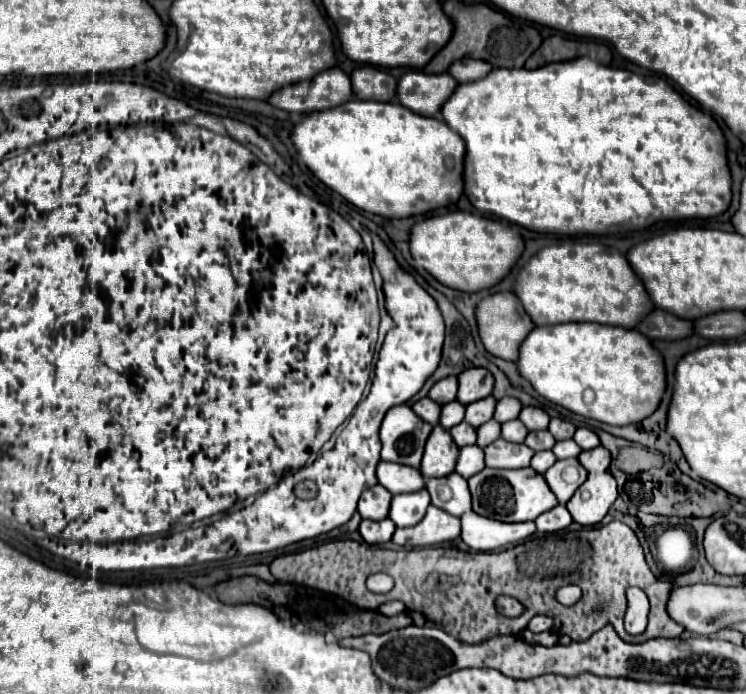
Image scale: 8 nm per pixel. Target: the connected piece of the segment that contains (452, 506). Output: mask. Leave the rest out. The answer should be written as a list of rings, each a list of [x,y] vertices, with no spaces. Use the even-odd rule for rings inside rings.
[[[456,472],[442,478],[430,478],[426,482],[426,490],[432,496],[432,504],[446,510],[452,516],[462,516],[466,510],[472,508],[468,482]]]

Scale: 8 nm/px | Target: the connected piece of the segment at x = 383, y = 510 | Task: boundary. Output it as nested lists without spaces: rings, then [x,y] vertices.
[[[376,484],[360,496],[358,512],[366,520],[382,520],[388,516],[390,500],[392,500],[392,494],[384,486]]]

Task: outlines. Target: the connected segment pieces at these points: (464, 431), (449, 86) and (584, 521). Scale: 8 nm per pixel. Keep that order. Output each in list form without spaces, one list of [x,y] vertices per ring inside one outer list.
[[[460,422],[458,426],[454,426],[450,430],[454,442],[462,448],[462,446],[468,446],[468,444],[476,444],[476,428],[472,428],[468,422]]]
[[[410,70],[398,80],[398,102],[412,112],[422,116],[436,116],[440,106],[444,106],[446,98],[454,94],[458,82],[450,78],[450,74],[424,74],[418,70]]]
[[[592,472],[588,474],[588,480],[576,490],[576,494],[566,502],[566,508],[574,522],[582,526],[594,526],[608,514],[616,496],[616,478],[610,472]]]

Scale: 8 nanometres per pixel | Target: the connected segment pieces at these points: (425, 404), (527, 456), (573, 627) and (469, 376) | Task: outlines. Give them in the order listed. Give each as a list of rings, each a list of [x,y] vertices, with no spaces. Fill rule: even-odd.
[[[422,398],[422,400],[418,400],[412,408],[414,408],[414,412],[416,412],[422,420],[430,422],[432,426],[438,424],[440,412],[442,412],[442,406],[440,406],[438,402],[434,402],[434,400],[430,400],[430,398]]]
[[[498,438],[484,448],[484,454],[488,468],[526,468],[530,466],[534,450],[524,444],[510,444],[508,440]]]
[[[618,520],[590,530],[582,528],[578,532],[562,530],[558,534],[538,534],[502,552],[462,552],[458,548],[384,550],[358,544],[354,540],[332,540],[298,554],[276,558],[270,564],[270,572],[280,582],[294,582],[330,592],[362,610],[376,610],[384,602],[402,600],[406,604],[406,614],[410,614],[416,626],[440,628],[466,644],[482,644],[494,636],[506,634],[518,636],[536,614],[550,616],[554,620],[554,632],[566,634],[574,642],[588,640],[606,624],[612,624],[618,636],[626,642],[678,638],[682,634],[682,626],[670,622],[666,614],[666,598],[670,596],[672,586],[656,580],[644,560],[642,546],[634,530]],[[376,572],[384,572],[394,578],[392,592],[374,594],[366,588],[366,578]],[[562,584],[578,584],[582,588],[578,604],[558,604],[556,590]],[[628,586],[642,588],[650,600],[648,628],[640,636],[630,636],[622,624]],[[500,594],[510,594],[522,602],[526,608],[524,614],[518,618],[498,614],[494,600]]]
[[[468,368],[458,376],[458,382],[458,402],[462,404],[486,398],[494,390],[494,376],[486,368]]]

